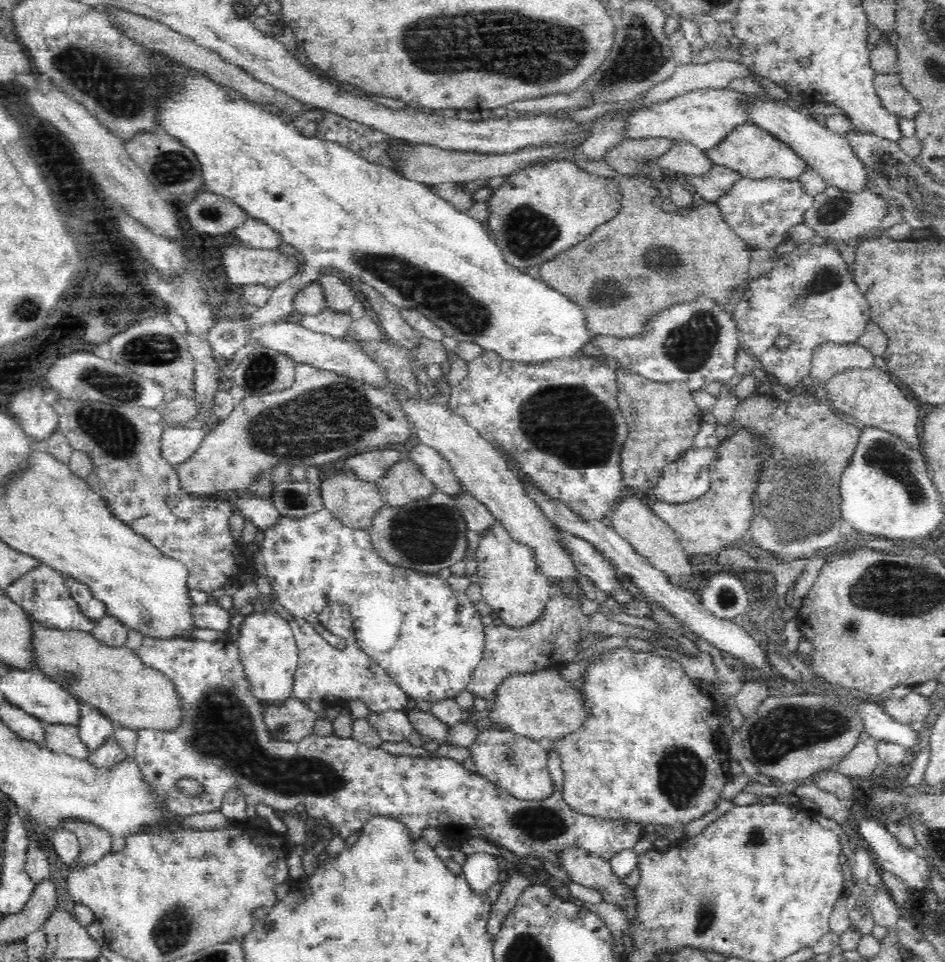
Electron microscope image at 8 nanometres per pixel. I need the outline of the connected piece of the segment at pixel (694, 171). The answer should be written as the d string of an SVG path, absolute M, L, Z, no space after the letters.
M674 140L668 150L660 156L658 166L668 168L672 172L680 172L687 176L704 176L705 172L713 165L703 154L703 150L690 142Z

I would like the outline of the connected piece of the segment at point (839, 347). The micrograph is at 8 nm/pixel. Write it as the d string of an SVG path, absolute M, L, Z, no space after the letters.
M822 342L811 353L809 376L815 384L830 380L834 373L847 368L870 368L873 366L873 354L857 342L835 344Z

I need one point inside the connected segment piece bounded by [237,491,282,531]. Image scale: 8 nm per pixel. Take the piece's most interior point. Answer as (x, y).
(263, 513)

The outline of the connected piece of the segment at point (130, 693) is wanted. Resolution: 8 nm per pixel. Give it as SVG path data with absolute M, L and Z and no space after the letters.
M34 620L33 622L35 622L34 647L36 647L37 669L44 672L48 678L62 686L62 688L64 688L67 692L70 692L70 694L74 695L74 697L76 697L80 702L88 703L93 707L99 708L116 726L126 727L137 731L158 730L162 732L170 732L170 730L178 730L178 728L184 724L184 705L182 705L182 697L178 695L173 681L170 680L170 678L167 678L164 672L159 671L154 667L150 667L150 665L145 665L135 651L132 651L130 648L126 647L126 645L121 647L111 647L101 644L93 638L91 632L82 632L78 628L56 630L54 628L46 628Z

